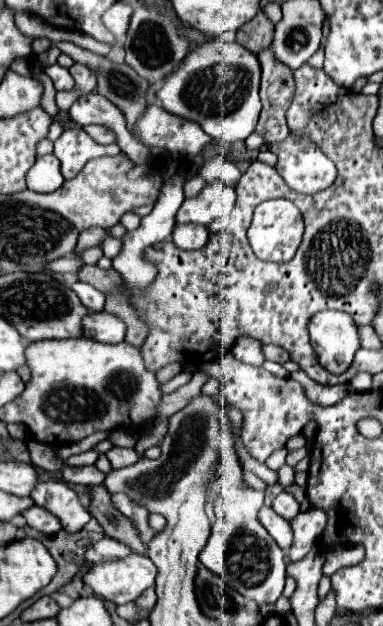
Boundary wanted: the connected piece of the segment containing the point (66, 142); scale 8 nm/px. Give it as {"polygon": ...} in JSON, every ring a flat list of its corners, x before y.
{"polygon":[[66,129,56,141,54,141,54,155,62,163,62,175,66,179,76,177,76,173,96,157,104,155,116,155,120,153,120,147,116,143,112,145,100,145,88,133,82,129]]}

